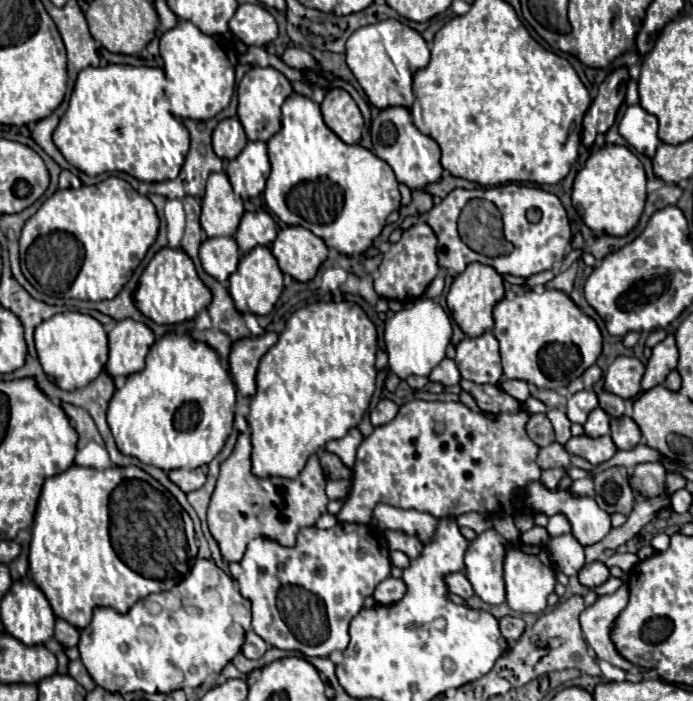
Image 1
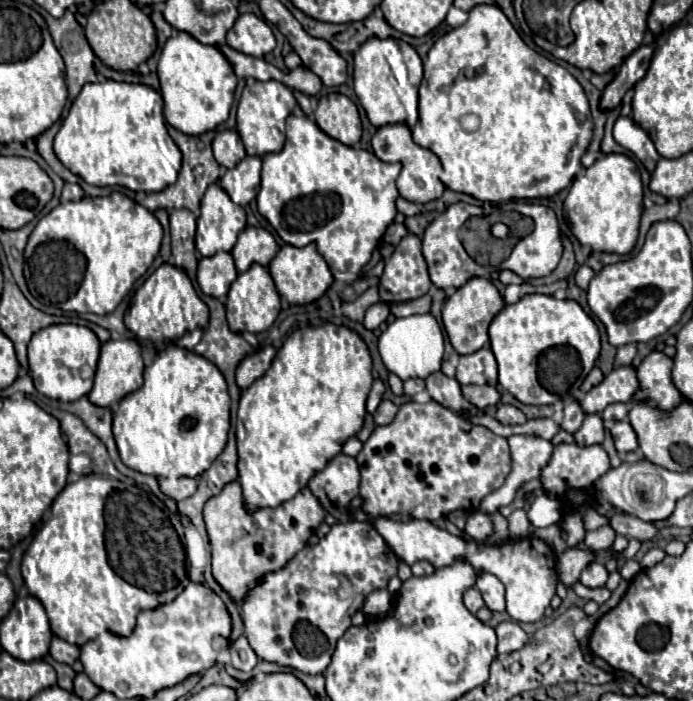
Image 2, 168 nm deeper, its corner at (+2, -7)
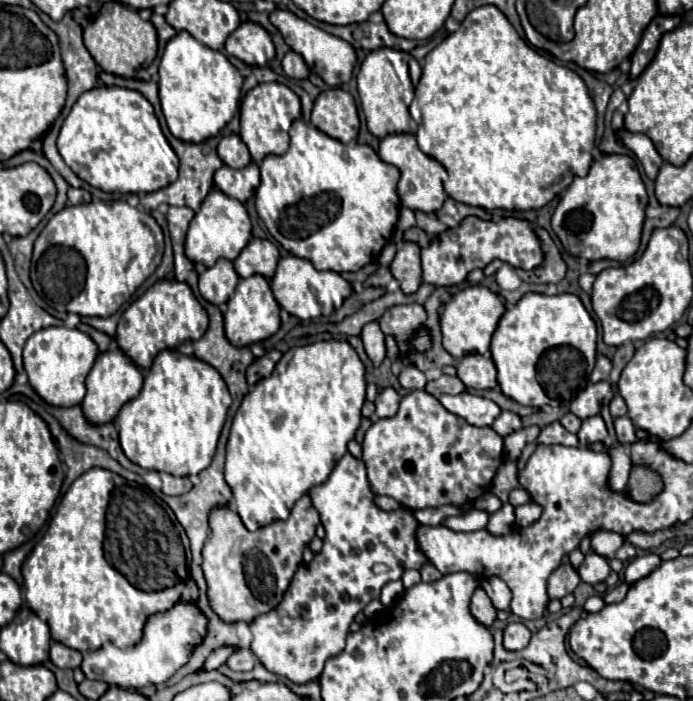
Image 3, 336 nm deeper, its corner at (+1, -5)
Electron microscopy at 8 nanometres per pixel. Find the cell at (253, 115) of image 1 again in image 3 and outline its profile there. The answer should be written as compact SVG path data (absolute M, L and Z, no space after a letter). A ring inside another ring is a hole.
M261 83L253 87L241 103L241 139L251 151L255 163L259 163L265 155L283 155L289 147L289 131L283 123L291 123L301 117L301 101L299 97L281 83Z

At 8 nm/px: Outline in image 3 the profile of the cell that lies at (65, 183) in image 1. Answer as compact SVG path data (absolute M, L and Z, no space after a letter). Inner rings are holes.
M69 187L67 191L67 197L68 203L71 205L89 203L91 201L90 193L82 188Z

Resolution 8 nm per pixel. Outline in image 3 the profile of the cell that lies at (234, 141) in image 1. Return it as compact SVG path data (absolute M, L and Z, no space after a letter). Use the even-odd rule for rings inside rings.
M229 135L223 137L219 143L219 157L225 165L229 165L231 169L243 169L251 163L251 155L247 145L241 141L239 135Z

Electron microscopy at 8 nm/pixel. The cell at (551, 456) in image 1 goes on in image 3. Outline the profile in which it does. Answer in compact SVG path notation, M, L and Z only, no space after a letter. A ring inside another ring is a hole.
M471 509L467 515L445 519L443 525L447 525L453 531L477 531L477 529L485 529L487 521L489 521L489 515L485 511Z

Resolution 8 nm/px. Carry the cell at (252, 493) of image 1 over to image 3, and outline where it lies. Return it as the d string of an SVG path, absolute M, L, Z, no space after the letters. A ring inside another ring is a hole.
M303 495L295 507L291 509L291 515L287 521L275 521L267 527L261 527L259 531L251 533L239 519L235 511L229 507L217 507L211 511L209 517L211 525L211 537L203 545L203 573L207 581L207 599L211 609L221 617L225 623L251 623L255 617L269 613L281 603L281 597L289 589L289 583L297 571L297 567L303 563L303 549L309 545L309 541L315 537L315 529L319 525L319 513L313 509L311 499Z

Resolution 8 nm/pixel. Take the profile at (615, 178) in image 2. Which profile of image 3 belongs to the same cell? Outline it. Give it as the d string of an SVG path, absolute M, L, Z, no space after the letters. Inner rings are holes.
M603 155L599 161L593 161L589 173L585 177L575 177L565 195L561 197L553 217L551 227L561 241L563 249L579 259L587 261L599 261L599 259L613 259L613 261L625 261L635 255L641 243L641 229L645 221L645 209L647 209L647 191L641 181L641 175L637 171L635 161L629 155Z

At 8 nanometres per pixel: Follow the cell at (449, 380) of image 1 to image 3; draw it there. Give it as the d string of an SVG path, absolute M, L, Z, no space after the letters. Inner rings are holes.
M459 393L459 395L441 395L439 397L441 405L463 417L467 423L475 425L475 427L489 427L493 425L493 421L499 417L501 407L497 403L493 403L491 399L473 395L473 393Z

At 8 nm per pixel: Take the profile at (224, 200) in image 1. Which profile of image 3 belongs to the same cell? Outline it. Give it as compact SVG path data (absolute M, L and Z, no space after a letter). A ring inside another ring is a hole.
M211 189L199 213L189 223L185 235L185 255L193 263L203 263L205 267L209 267L215 265L215 261L221 257L235 261L249 241L251 241L251 219L247 215L247 209L239 201L233 201L231 197L221 193L219 189Z

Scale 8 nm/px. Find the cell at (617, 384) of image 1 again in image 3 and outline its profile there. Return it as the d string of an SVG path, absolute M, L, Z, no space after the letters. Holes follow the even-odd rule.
M599 381L599 383L591 383L587 385L573 401L571 401L571 413L575 413L581 421L587 417L597 415L597 411L607 405L613 397L613 389L607 381Z

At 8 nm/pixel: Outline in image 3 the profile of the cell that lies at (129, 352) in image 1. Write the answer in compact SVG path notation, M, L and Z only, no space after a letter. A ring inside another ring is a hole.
M115 349L115 351L101 353L85 381L87 395L81 401L81 407L85 409L85 417L89 417L89 421L93 421L93 425L105 425L105 421L113 421L117 417L119 409L125 403L129 403L133 397L139 395L141 385L143 385L141 371L129 361L127 355L123 355L123 351Z

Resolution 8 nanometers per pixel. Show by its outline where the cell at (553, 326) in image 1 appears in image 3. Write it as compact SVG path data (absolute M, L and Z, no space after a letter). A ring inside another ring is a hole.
M527 293L501 317L491 341L491 357L497 367L499 387L513 401L529 407L543 407L551 401L569 403L589 383L589 375L597 357L597 325L583 307L581 299L573 293L561 293L553 297Z

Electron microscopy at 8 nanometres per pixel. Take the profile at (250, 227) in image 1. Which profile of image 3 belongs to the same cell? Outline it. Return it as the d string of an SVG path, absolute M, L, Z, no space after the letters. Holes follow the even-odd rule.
M251 239L249 245L241 251L241 255L233 261L241 279L251 275L263 275L271 279L279 261L277 247L267 239Z

